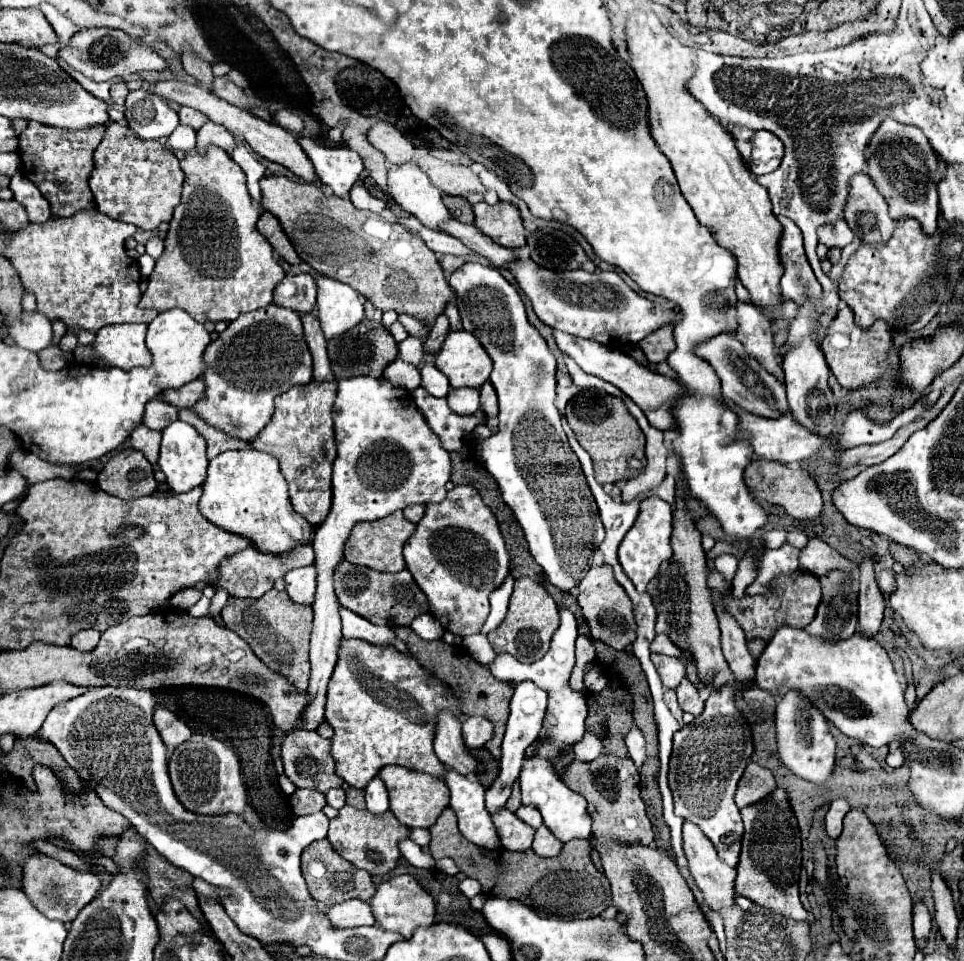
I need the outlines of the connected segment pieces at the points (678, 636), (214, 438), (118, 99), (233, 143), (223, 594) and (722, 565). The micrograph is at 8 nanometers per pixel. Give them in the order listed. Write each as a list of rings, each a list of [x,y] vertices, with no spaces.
[[[678,481],[676,489],[676,513],[674,513],[674,531],[672,531],[672,549],[674,555],[660,565],[658,575],[648,583],[648,593],[654,599],[658,621],[656,633],[664,633],[670,641],[682,651],[684,659],[692,659],[696,665],[700,681],[706,681],[708,673],[716,671],[712,677],[712,689],[720,689],[724,685],[734,685],[734,675],[722,655],[720,647],[720,629],[718,619],[712,609],[712,589],[708,587],[708,567],[706,555],[700,545],[700,533],[696,531],[692,517],[684,511],[684,483]]]
[[[186,411],[186,423],[190,423],[194,429],[200,431],[200,435],[206,439],[206,457],[214,459],[216,455],[228,451],[228,449],[252,449],[252,445],[248,441],[240,441],[234,439],[230,435],[226,435],[224,431],[218,431],[206,423],[202,423],[202,419],[198,419],[192,411]]]
[[[118,81],[118,83],[112,85],[112,89],[110,89],[110,99],[112,99],[112,105],[114,105],[114,107],[122,107],[126,95],[128,95],[128,87],[126,87],[124,81]]]
[[[208,121],[208,123],[204,123],[204,125],[198,129],[196,149],[198,149],[200,155],[206,155],[206,149],[208,149],[210,145],[220,147],[220,149],[224,149],[224,151],[230,153],[230,151],[234,151],[234,149],[238,147],[238,141],[236,141],[236,137],[234,137],[230,131],[226,131],[226,127]]]
[[[214,587],[216,589],[216,593],[214,593],[214,597],[212,597],[212,605],[210,605],[210,617],[214,617],[214,615],[218,615],[220,611],[222,611],[222,607],[226,605],[226,599],[230,597],[228,595],[228,591],[224,591],[222,587]]]
[[[720,555],[720,557],[716,557],[716,569],[724,575],[724,581],[728,583],[728,587],[730,587],[730,583],[732,583],[732,579],[734,579],[734,573],[736,573],[736,569],[738,569],[738,559],[734,557],[734,555]]]

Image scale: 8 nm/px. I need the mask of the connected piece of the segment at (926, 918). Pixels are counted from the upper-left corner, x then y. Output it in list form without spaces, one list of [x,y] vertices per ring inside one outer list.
[[[916,903],[912,913],[914,913],[914,937],[916,937],[916,943],[922,945],[932,929],[932,917],[928,915],[928,909],[924,903]]]

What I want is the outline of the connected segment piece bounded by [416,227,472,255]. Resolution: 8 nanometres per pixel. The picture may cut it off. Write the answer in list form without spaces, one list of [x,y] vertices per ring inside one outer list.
[[[422,229],[420,233],[416,233],[424,239],[424,243],[428,243],[428,247],[438,253],[438,255],[468,255],[472,253],[462,241],[458,241],[456,237],[450,237],[446,233],[438,233],[438,231],[430,231],[430,229]]]

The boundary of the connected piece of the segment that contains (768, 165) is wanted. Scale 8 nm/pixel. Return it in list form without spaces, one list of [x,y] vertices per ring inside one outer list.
[[[756,131],[754,137],[750,139],[750,143],[752,143],[750,159],[744,161],[746,167],[750,169],[750,173],[764,175],[764,173],[774,171],[784,155],[782,141],[776,135],[772,135],[770,131]]]

